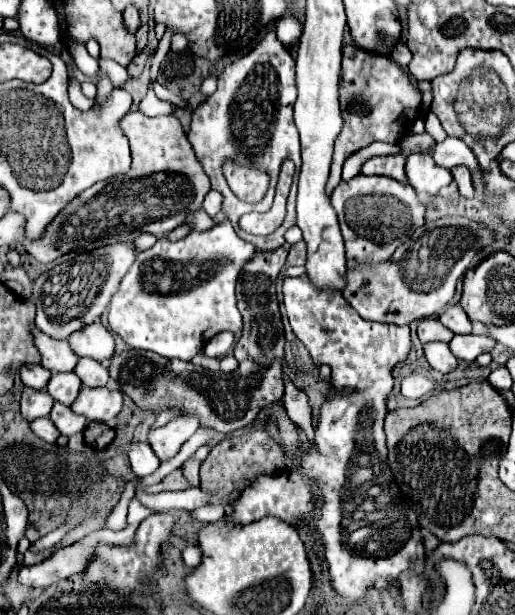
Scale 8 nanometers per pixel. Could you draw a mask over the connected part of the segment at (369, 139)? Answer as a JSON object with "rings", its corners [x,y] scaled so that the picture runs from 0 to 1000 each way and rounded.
{"rings":[[[672,73],[664,86],[668,93],[664,93],[664,132],[660,132],[660,171],[664,171],[668,210],[649,242],[645,278],[633,301],[637,317],[660,298],[660,278],[676,252],[683,252],[703,239],[715,239],[726,229],[773,233],[773,226],[781,226],[800,207],[800,197],[808,193],[816,174],[816,148],[800,138],[781,109],[761,102],[757,93],[722,89],[687,73]]]}

